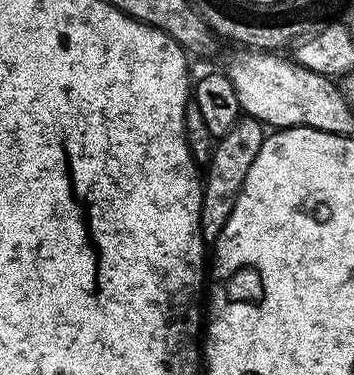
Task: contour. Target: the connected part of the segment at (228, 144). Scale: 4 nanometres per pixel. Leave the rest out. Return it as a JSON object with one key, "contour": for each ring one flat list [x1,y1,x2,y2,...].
{"contour":[[241,115,237,123,233,123,233,127,229,127,229,131,225,131,225,135,214,142,211,160,205,165,201,199,201,235,204,242,215,242,221,231,225,231,225,223,229,223,229,215,233,215,237,195,241,195,241,187,245,187,245,175,249,175,249,167,253,167,257,151,261,151,264,136,265,127,260,121]]}

